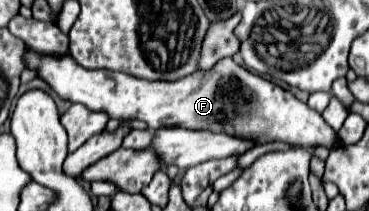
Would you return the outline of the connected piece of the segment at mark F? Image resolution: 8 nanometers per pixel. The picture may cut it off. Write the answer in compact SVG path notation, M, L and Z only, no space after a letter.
M27 52L27 64L65 100L79 102L89 110L105 112L117 120L143 120L149 130L179 126L187 130L211 130L231 134L253 142L255 146L267 142L285 142L297 148L343 148L339 134L323 120L323 116L299 102L291 92L277 84L237 66L233 58L219 60L211 70L197 70L187 78L175 82L143 82L129 74L111 70L87 70L71 56L41 56Z

